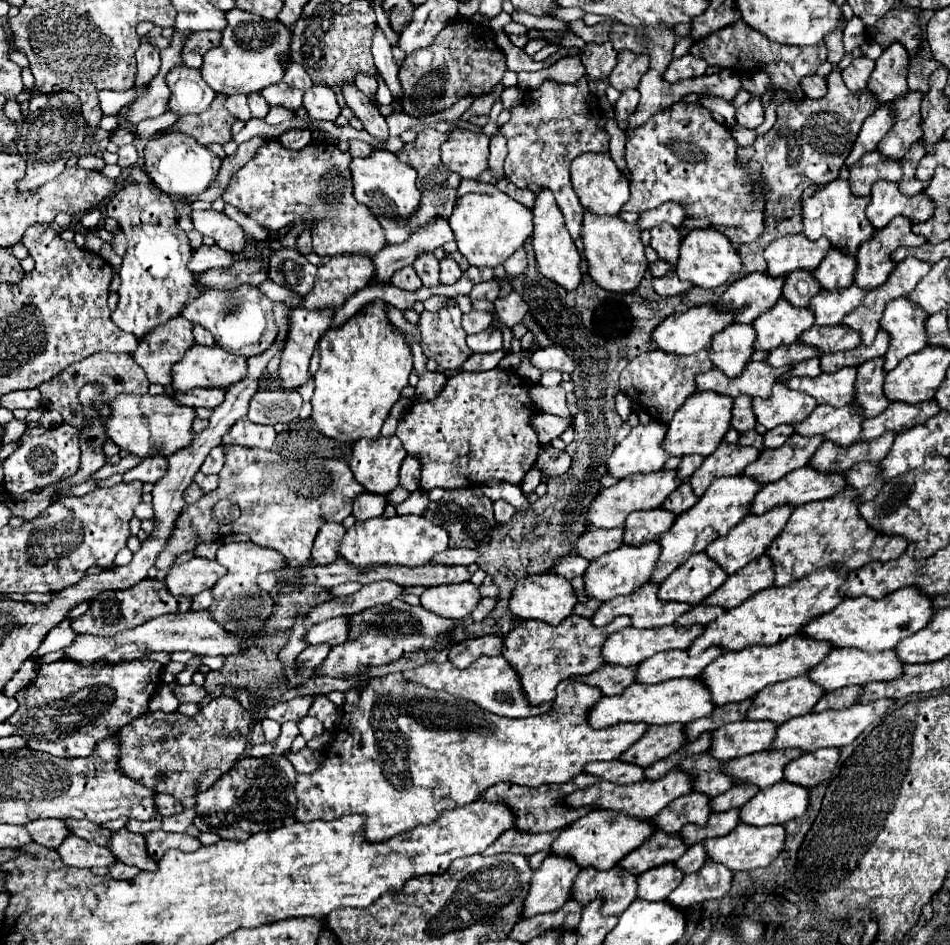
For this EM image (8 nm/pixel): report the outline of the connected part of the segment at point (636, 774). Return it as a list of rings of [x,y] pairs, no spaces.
[[[619,759],[613,761],[595,761],[595,763],[587,763],[583,767],[583,773],[595,775],[595,777],[603,777],[609,783],[617,783],[617,785],[631,785],[637,781],[643,781],[643,769],[639,769],[639,765],[627,765]]]

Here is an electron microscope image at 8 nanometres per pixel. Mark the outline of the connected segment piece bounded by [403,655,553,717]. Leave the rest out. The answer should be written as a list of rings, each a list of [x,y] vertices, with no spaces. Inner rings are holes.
[[[501,655],[499,657],[481,657],[479,661],[473,661],[467,669],[455,669],[455,665],[451,661],[427,663],[423,667],[405,671],[403,675],[407,677],[407,681],[427,685],[429,689],[447,691],[459,699],[475,701],[479,707],[483,707],[495,715],[501,715],[501,717],[533,717],[533,715],[547,713],[549,707],[553,705],[543,703],[541,707],[533,707],[523,697],[523,689],[519,689],[519,677],[515,677],[515,671],[511,669],[511,665],[507,665],[507,661]]]

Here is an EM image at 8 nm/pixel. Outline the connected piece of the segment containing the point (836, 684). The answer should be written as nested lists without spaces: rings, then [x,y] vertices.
[[[831,649],[829,655],[817,665],[813,667],[807,675],[813,683],[817,683],[819,687],[823,687],[827,693],[847,687],[847,685],[867,685],[871,681],[893,681],[895,677],[899,677],[901,673],[899,661],[895,661],[895,653],[893,651],[883,651],[883,653],[863,653],[859,649]]]

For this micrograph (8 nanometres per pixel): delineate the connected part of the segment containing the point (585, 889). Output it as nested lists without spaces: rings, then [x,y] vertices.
[[[581,869],[575,877],[575,885],[571,887],[571,899],[587,905],[593,899],[603,899],[601,915],[621,915],[637,897],[635,887],[637,877],[631,873],[623,873],[621,869]]]

